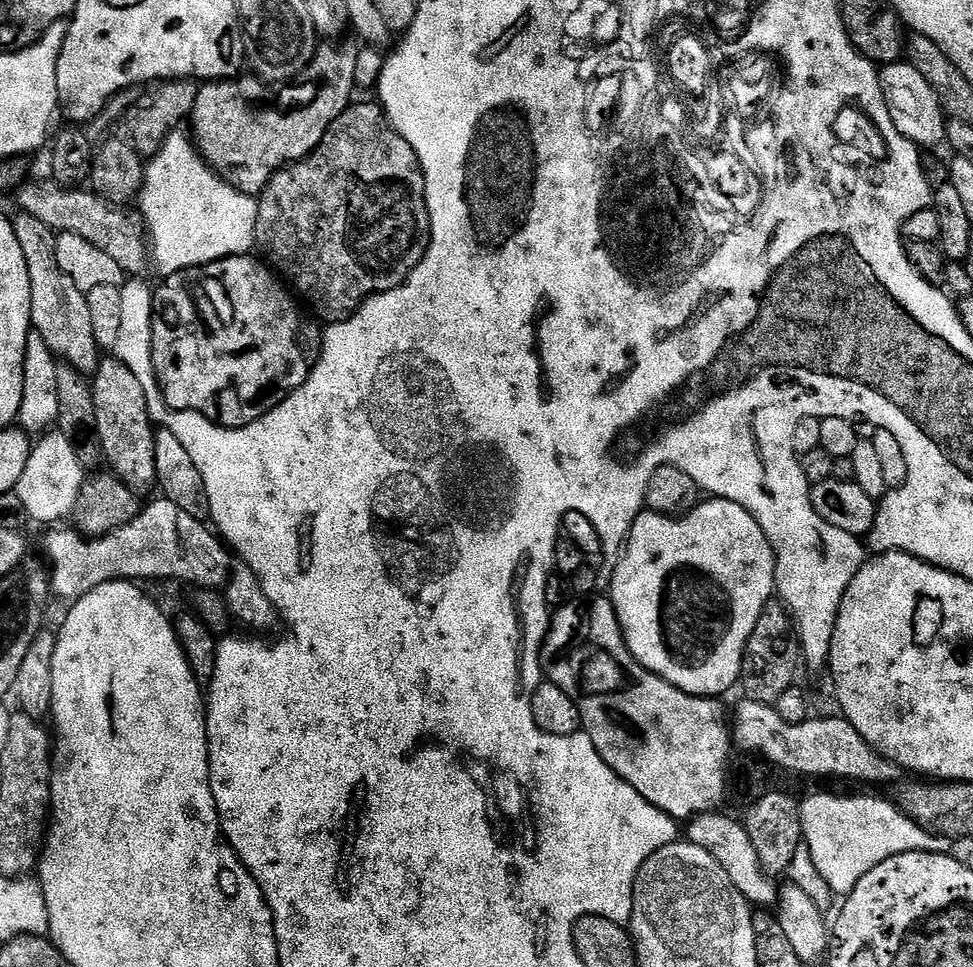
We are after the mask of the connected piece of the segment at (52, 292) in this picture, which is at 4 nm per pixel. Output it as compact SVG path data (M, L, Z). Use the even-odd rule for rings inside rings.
M20 214L17 217L12 220L12 225L30 274L33 329L42 334L42 342L50 346L57 361L74 366L74 370L85 374L95 373L102 359L102 349L98 342L94 342L88 297L81 288L74 286L74 282L70 282L70 278L66 278L66 274L62 274L62 266L58 266L57 233L46 226L46 222L38 222L36 216Z

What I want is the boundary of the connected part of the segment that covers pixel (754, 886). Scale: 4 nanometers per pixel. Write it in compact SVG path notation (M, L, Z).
M723 811L703 812L687 825L687 843L702 846L714 858L718 858L718 866L730 874L730 882L738 886L738 890L749 904L760 910L768 910L775 905L778 895L778 884L773 877L765 872L762 862L758 862L758 850L754 850L754 842L750 842L750 834L744 829L743 823L732 816L723 816Z

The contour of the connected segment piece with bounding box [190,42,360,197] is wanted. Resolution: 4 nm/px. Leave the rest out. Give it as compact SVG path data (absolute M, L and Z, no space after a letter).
M331 43L319 45L311 62L312 81L309 84L292 82L279 90L273 90L265 81L252 74L244 74L231 80L208 82L200 88L190 117L191 135L204 161L242 194L259 197L275 172L304 160L322 142L326 130L353 103L352 91L356 88L356 59L360 52L352 44L331 48Z

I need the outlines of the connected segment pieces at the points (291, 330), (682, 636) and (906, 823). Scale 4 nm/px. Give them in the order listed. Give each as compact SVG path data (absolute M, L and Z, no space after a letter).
M252 254L227 256L224 260L216 260L213 264L203 264L201 268L184 268L159 281L160 288L158 286L155 289L153 366L157 382L160 384L160 393L164 395L165 402L173 413L205 416L207 420L212 420L222 428L244 428L253 420L261 420L266 413L279 406L290 393L298 390L308 381L310 371L308 351L312 348L312 336L308 333L308 324L304 321L303 314L300 313L301 305L294 299L293 293L281 283L277 273L267 263L261 262L259 259L256 261L254 257L255 255Z
M715 498L701 499L699 506L684 516L663 516L657 512L641 511L632 523L628 543L624 545L623 553L615 564L616 568L611 569L610 599L613 606L616 607L618 622L624 632L624 641L628 643L628 648L634 654L637 662L644 668L650 669L654 674L658 674L666 682L688 692L691 696L720 698L723 697L723 692L730 691L735 684L737 687L746 642L750 642L750 634L754 634L754 626L758 626L758 618L762 614L762 610L770 603L776 592L776 555L772 549L772 543L766 538L764 528L758 526L754 514L750 514L750 510L738 506L738 502Z
M816 792L800 800L800 813L804 842L798 846L798 854L794 854L794 862L790 862L786 876L790 883L804 890L811 901L825 910L831 909L832 892L837 892L840 898L847 896L862 878L866 878L866 874L870 874L870 870L874 870L874 866L886 862L886 858L911 852L948 854L952 851L953 840L949 836L936 836L918 826L918 822L914 822L888 798L883 800L880 796L835 796L832 792Z

